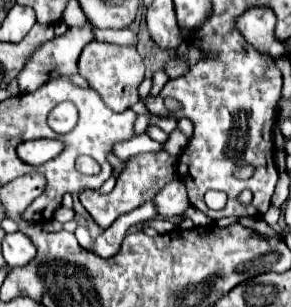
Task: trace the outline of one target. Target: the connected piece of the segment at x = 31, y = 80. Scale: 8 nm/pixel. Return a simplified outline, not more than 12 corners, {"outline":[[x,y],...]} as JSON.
{"outline":[[93,25],[69,29],[33,53],[19,73],[21,93],[57,75],[75,75],[95,39]]}

